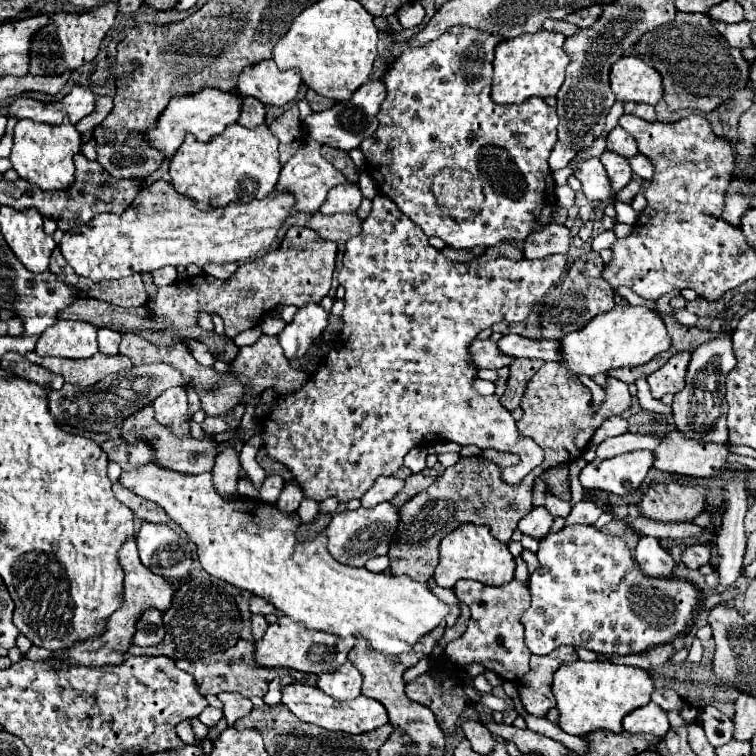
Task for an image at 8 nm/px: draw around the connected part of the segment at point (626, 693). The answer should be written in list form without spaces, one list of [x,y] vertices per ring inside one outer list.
[[[606,659],[602,661],[576,661],[568,667],[560,667],[554,675],[552,693],[558,709],[558,727],[576,737],[588,737],[594,731],[622,733],[624,715],[634,709],[650,703],[654,681],[648,671],[638,667],[612,665]]]

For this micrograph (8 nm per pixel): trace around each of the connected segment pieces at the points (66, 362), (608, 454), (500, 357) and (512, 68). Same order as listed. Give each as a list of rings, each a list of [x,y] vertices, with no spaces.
[[[34,351],[26,355],[28,361],[32,361],[34,365],[40,367],[48,367],[48,371],[62,375],[64,383],[70,385],[82,385],[82,387],[90,387],[94,383],[98,383],[100,379],[104,379],[106,375],[112,373],[120,373],[126,371],[132,361],[124,355],[92,355],[88,359],[56,359],[56,357],[40,357]]]
[[[624,433],[624,435],[610,437],[610,439],[602,441],[596,447],[596,457],[598,459],[611,459],[620,453],[630,453],[636,449],[654,451],[658,443],[660,443],[660,437],[652,435],[652,433]]]
[[[474,339],[470,351],[472,351],[472,363],[476,363],[482,369],[500,369],[500,367],[506,367],[514,361],[514,357],[502,353],[498,349],[498,345],[490,339],[488,341]]]
[[[540,29],[534,35],[520,35],[516,39],[506,39],[502,43],[496,45],[496,57],[494,57],[494,83],[492,83],[492,99],[500,105],[508,105],[508,103],[522,103],[528,97],[536,95],[536,97],[554,97],[556,91],[560,89],[560,85],[564,83],[564,71],[570,63],[568,55],[564,53],[562,45],[564,45],[566,37],[560,33],[548,33],[544,29]]]

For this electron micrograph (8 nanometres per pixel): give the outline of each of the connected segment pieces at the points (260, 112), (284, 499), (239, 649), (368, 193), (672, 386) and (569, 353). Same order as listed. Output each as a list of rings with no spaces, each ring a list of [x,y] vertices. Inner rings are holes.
[[[240,97],[242,103],[244,103],[244,111],[240,113],[240,119],[238,119],[238,125],[242,127],[260,127],[264,125],[264,105],[258,101],[258,99],[244,99]]]
[[[290,481],[290,483],[284,485],[284,491],[282,491],[276,507],[278,507],[282,513],[292,515],[292,513],[296,513],[300,501],[302,501],[302,491],[300,491],[300,487],[296,487],[296,483]]]
[[[240,641],[236,647],[224,651],[224,653],[216,653],[208,659],[198,659],[198,661],[178,661],[180,669],[188,671],[198,687],[200,687],[200,693],[208,695],[218,695],[220,691],[236,691],[236,693],[242,693],[244,697],[262,697],[266,691],[268,691],[268,685],[272,679],[276,677],[282,677],[282,675],[292,675],[296,679],[304,679],[304,673],[296,673],[296,671],[288,671],[288,669],[268,669],[268,667],[262,667],[256,663],[254,659],[254,645],[250,641]]]
[[[361,172],[358,179],[358,186],[362,192],[363,197],[373,200],[378,192],[376,182],[368,173]]]
[[[678,353],[664,367],[660,367],[656,373],[652,373],[646,379],[654,399],[662,399],[666,393],[678,393],[684,389],[688,359],[690,359],[690,353]]]
[[[614,305],[610,311],[596,315],[576,333],[570,333],[562,339],[560,363],[568,367],[576,377],[592,377],[596,373],[606,373],[610,369],[642,365],[648,363],[654,355],[668,351],[670,337],[662,317],[650,307],[634,305]]]

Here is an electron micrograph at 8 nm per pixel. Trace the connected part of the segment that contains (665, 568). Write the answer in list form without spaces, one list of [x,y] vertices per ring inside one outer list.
[[[640,537],[636,545],[636,561],[646,575],[652,577],[672,577],[674,575],[674,559],[672,555],[660,547],[654,537]]]

